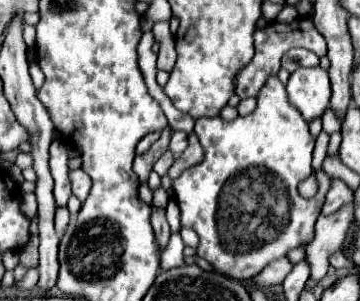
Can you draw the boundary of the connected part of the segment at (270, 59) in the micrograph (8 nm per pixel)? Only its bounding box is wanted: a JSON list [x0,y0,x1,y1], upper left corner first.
[236,18,326,98]

